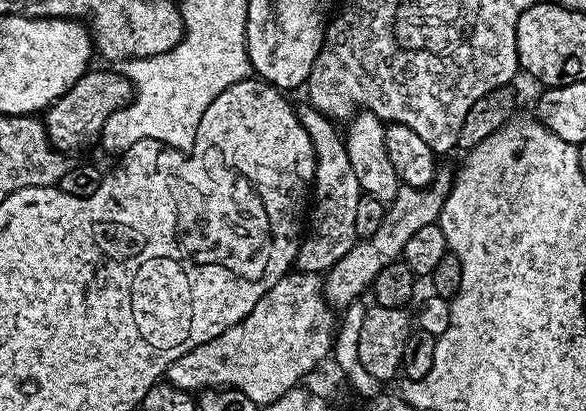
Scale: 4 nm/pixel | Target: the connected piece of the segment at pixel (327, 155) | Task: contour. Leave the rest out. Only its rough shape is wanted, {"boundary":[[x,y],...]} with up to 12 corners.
{"boundary":[[296,106],[315,151],[296,268],[326,274],[359,238],[342,130]]}

